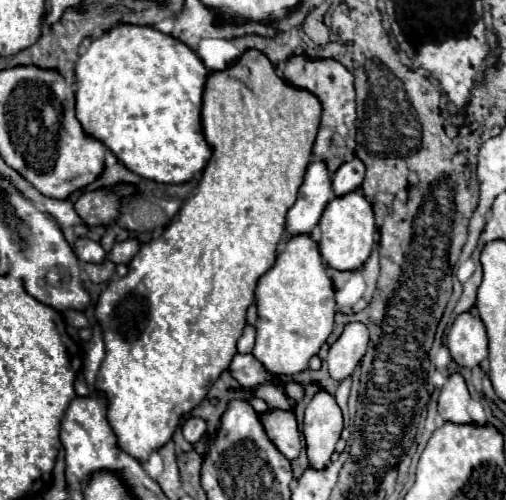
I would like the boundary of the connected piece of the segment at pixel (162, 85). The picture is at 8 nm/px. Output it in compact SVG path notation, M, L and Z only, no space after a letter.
M120 22L114 28L110 28L106 34L102 34L100 38L96 38L86 50L82 50L78 62L76 62L76 118L80 120L84 132L88 132L90 136L98 138L100 142L104 142L114 156L134 174L148 178L148 180L156 180L156 182L164 182L164 184L180 184L180 182L188 182L192 180L198 172L202 172L212 156L212 148L208 146L206 138L204 138L204 130L202 130L202 118L200 118L200 110L202 110L202 92L204 92L204 82L208 76L208 68L204 66L204 62L198 58L198 54L188 48L184 42L176 40L174 36L168 36L152 26L140 26L140 24L126 24Z

